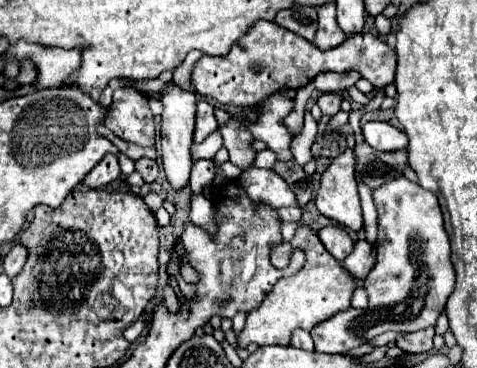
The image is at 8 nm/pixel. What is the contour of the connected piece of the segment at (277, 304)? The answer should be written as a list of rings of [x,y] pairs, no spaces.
[[[301,225],[293,241],[285,241],[281,245],[293,245],[295,249],[301,249],[307,257],[305,267],[295,277],[279,279],[271,293],[257,307],[257,311],[247,315],[245,329],[237,339],[239,347],[247,347],[249,343],[289,345],[293,329],[301,327],[311,331],[317,323],[329,319],[337,311],[343,311],[351,305],[351,295],[357,289],[357,279],[349,271],[345,271],[343,265],[323,247],[315,231],[311,231],[307,225]]]

